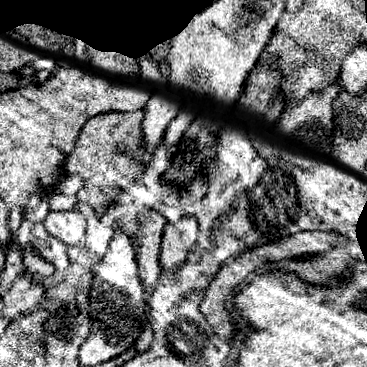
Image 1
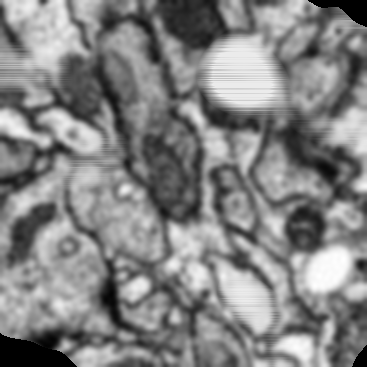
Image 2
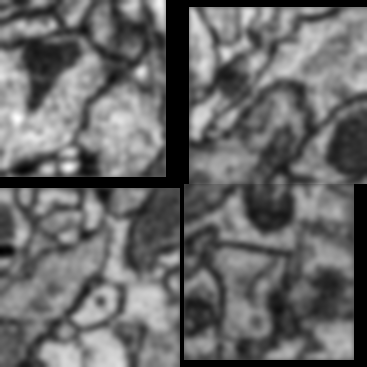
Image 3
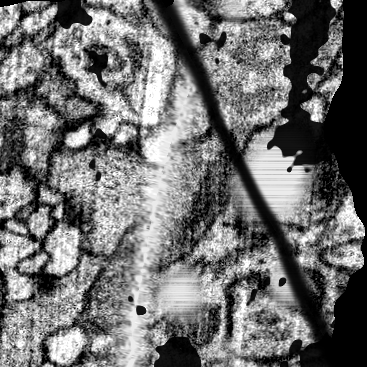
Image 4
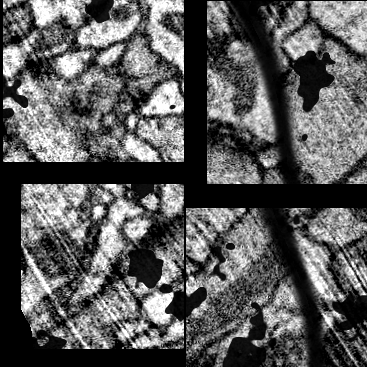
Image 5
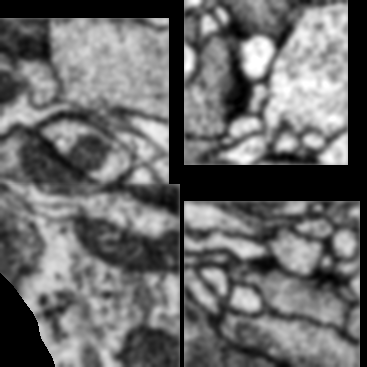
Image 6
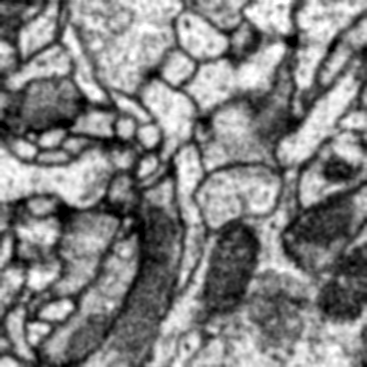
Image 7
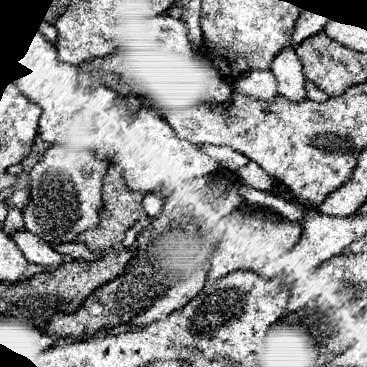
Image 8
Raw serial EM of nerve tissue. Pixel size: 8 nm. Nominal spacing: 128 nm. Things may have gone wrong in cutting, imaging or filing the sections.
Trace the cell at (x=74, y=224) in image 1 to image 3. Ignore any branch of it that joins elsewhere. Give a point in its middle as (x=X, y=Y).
(x=48, y=198)

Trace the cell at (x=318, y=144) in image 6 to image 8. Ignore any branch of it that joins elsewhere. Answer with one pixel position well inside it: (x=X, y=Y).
(x=261, y=86)

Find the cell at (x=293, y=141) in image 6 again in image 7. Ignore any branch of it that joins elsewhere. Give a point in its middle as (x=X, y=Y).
(x=175, y=114)

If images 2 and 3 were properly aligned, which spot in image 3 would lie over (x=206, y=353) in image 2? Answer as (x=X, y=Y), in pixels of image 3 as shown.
(x=43, y=282)

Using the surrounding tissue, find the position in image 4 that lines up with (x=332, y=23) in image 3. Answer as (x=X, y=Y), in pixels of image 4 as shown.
(x=253, y=28)

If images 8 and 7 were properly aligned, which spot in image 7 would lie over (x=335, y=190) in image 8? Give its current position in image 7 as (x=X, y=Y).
(x=284, y=104)

